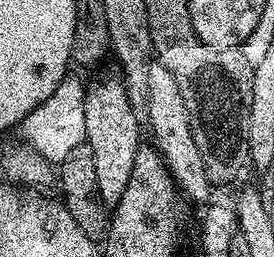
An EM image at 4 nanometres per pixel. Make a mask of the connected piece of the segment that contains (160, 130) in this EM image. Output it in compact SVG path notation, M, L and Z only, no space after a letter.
M150 63L147 70L147 102L143 109L149 115L149 126L153 130L155 146L165 159L169 175L173 177L176 187L185 192L195 202L210 201L209 195L215 192L215 186L207 178L207 170L203 166L203 154L199 154L199 146L195 146L195 134L191 134L191 118L187 106L183 102L183 94L179 94L179 82L175 82L175 74L162 64Z

